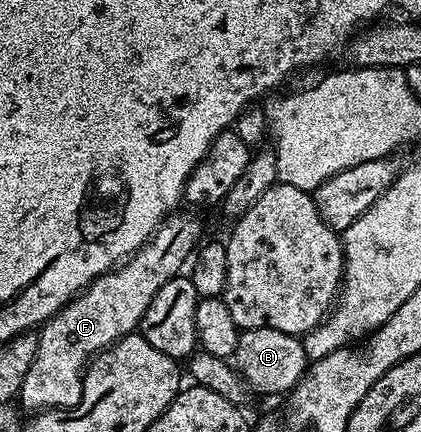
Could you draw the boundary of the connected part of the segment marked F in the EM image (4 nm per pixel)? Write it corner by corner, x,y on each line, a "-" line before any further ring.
167,215
157,232
150,237
149,244
138,249
125,262
95,278
85,290
69,300
51,320
46,321
37,329
36,358
32,358
32,366
28,366
28,375
24,377
24,386
16,397
17,403
20,402
27,408
27,413
45,412
48,408
75,408
82,397
82,374
87,364
99,352
112,347
120,338
131,335
141,325
144,310
148,310
148,302
152,302
156,290
160,290
164,282
179,275
187,267
188,261
193,257
203,239
202,224
194,216
178,215

